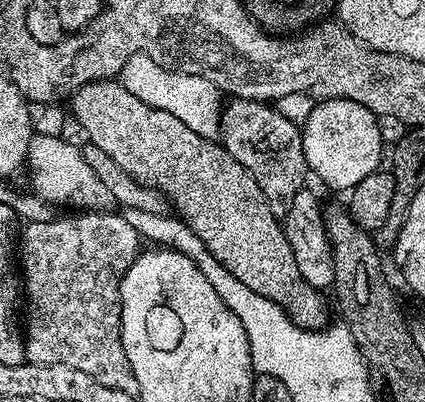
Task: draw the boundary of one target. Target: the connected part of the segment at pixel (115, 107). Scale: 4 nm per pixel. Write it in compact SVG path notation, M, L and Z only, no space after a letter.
M117 78L91 82L72 93L72 100L72 119L74 116L81 123L82 130L89 135L88 143L111 154L111 158L115 158L115 162L119 162L119 166L123 166L123 170L127 170L127 174L138 182L164 194L170 205L181 214L180 219L184 224L191 226L191 230L203 238L203 246L207 246L207 250L211 250L211 254L215 254L215 258L219 258L219 262L227 266L227 270L231 270L231 274L235 274L243 286L251 286L255 294L271 298L271 302L280 305L300 328L320 330L330 323L331 317L321 297L324 296L322 289L312 288L299 272L291 242L287 240L278 213L270 206L251 170L234 158L225 149L224 143L195 134L187 122L175 118L175 114L167 110L139 102L139 98L135 98L135 94L131 94L131 90L122 86Z

